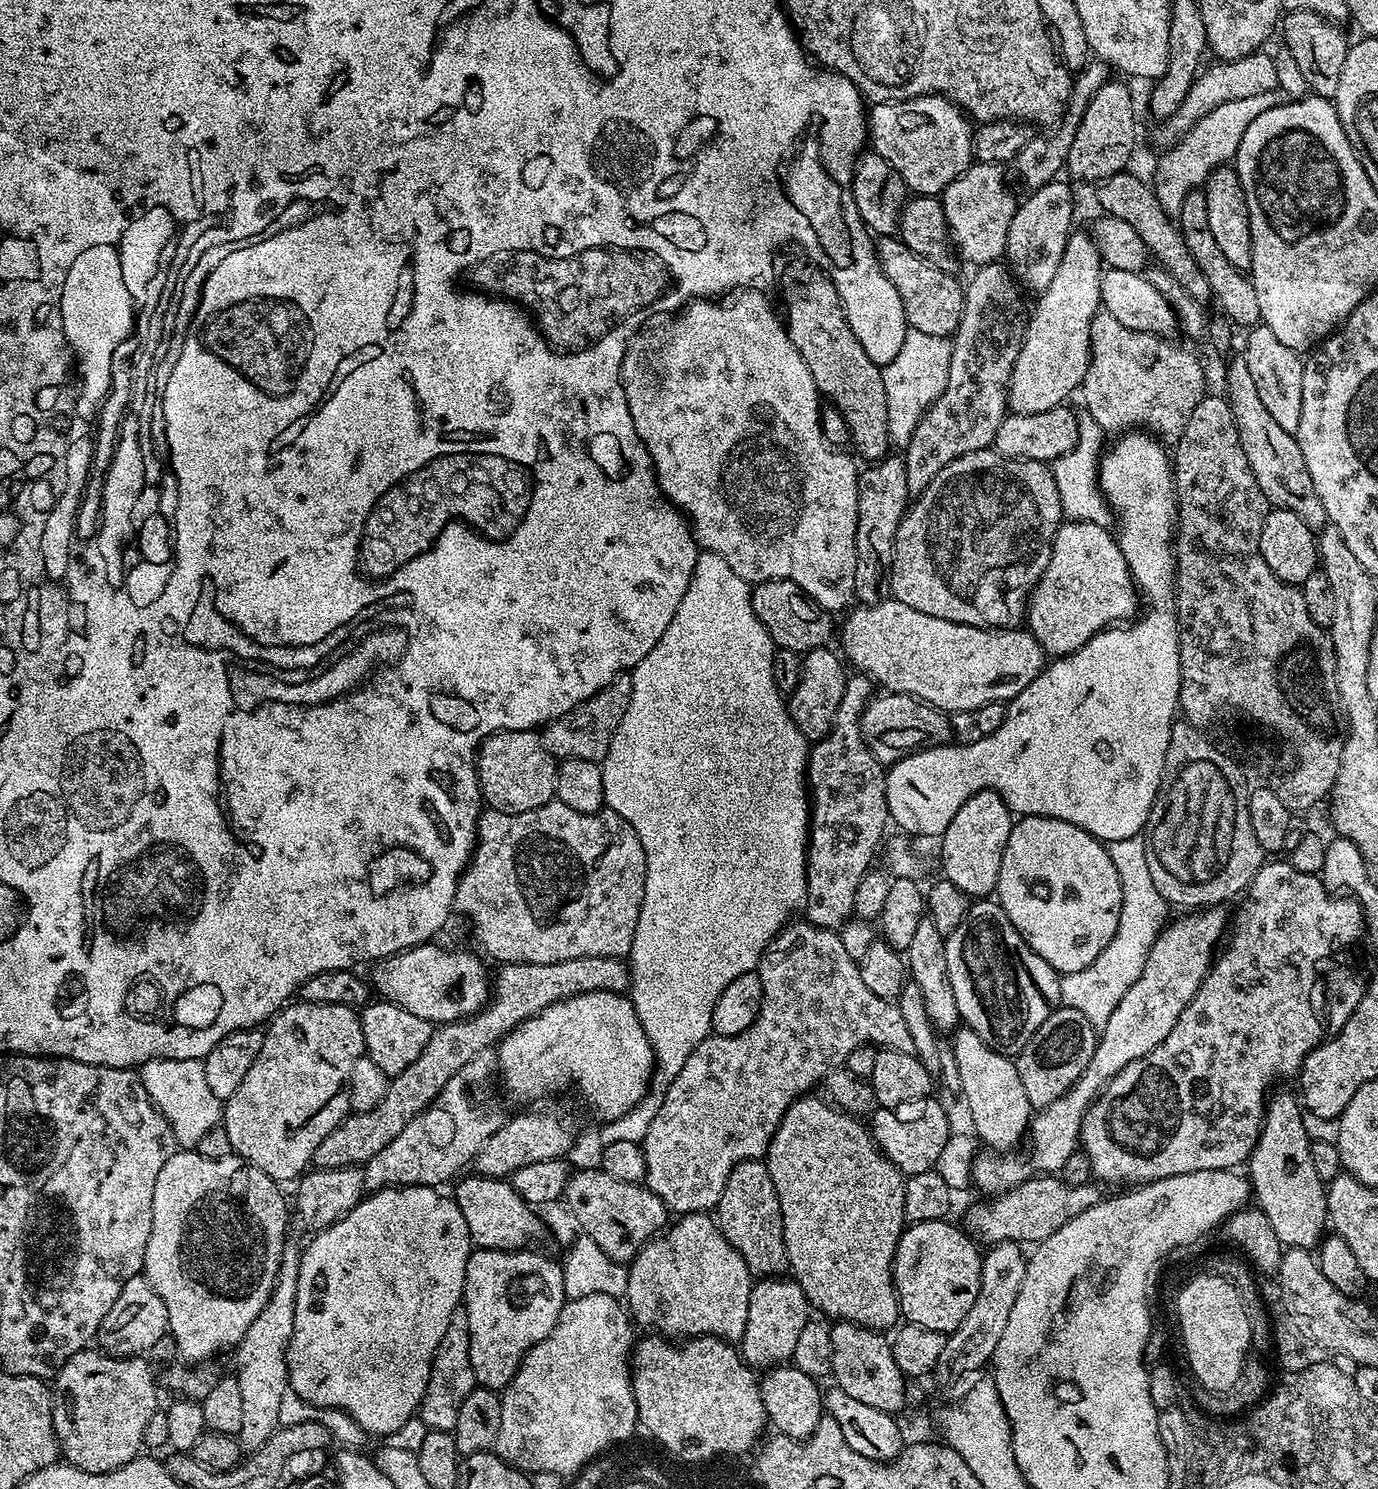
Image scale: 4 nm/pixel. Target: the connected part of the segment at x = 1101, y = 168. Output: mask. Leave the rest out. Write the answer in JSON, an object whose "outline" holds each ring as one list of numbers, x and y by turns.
{"outline":[[1116,78,1094,94,1081,116,1081,124,1073,135,1073,144,1068,152,1066,172,1076,180,1099,182,1125,171,1136,148,1136,108,1132,105,1132,92]]}

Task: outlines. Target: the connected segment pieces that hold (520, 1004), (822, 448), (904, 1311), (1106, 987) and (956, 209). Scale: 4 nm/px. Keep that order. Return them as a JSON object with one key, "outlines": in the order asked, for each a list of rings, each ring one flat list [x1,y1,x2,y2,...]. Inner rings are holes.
{"outlines":[[[614,956,578,958,570,962,554,962,553,964,506,964,499,971,500,977,497,980,495,977,490,988,490,999,482,1011,477,1012,474,1016,466,1017,465,1020,455,1020,453,1024,439,1025,433,1031,430,1042,426,1042,426,1050,422,1050,418,1062,406,1066,406,1070,402,1070,402,1074,389,1079,386,1098,382,1098,382,1102,378,1102,378,1106,374,1106,374,1110,352,1112,345,1116,344,1121,337,1128,330,1130,330,1134,326,1134,326,1138,322,1138,322,1142,318,1142,318,1150,314,1150,312,1155,312,1168,363,1166,367,1160,374,1158,374,1154,379,1154,384,1147,390,1146,390,1142,394,1142,394,1138,398,1138,398,1134,402,1134,402,1130,406,1130,406,1122,410,1122,415,1116,432,1107,434,1098,438,1098,442,1086,446,1086,446,1082,450,1082,450,1078,454,1078,454,1074,458,1074,458,1070,462,1070,462,1066,466,1066,466,1062,470,1062,470,1058,499,1045,513,1028,516,1028,522,1021,529,1020,531,1016,536,1016,546,1006,559,1000,568,1000,571,996,577,996,583,992,624,994,630,988,629,965,623,959]],[[736,290,725,295,721,299,724,300,721,304,716,298,689,300,683,308,671,318,665,319,668,321,658,325,653,332,648,332,649,330,637,332,628,341,628,349,624,351,624,361,620,367,620,384,624,388,624,398,630,410,630,418,634,418,634,430,638,438,642,438,652,459,657,485,663,496,676,505,690,521,692,535,696,537,697,545,705,552,713,552,726,558,730,570,734,570,738,578,747,580,753,586,764,580,792,580,815,604,822,606,827,612,840,614,853,603,856,590,854,566,858,526,857,461,851,455,848,457,846,453,840,452,844,450,824,437,821,424,822,397,816,391,814,378,806,362,802,362,802,354,798,354,794,342,790,342,788,329,782,323,781,317,779,315,776,317,772,313,767,298,760,292,763,291]],[[942,1219,908,1224,900,1235,892,1259,892,1277,901,1317,909,1324,917,1324,926,1330,938,1330,945,1334,962,1326,962,1318,966,1318,970,1306,974,1306,974,1298,978,1298,978,1286,982,1282,982,1252,977,1241,963,1227,955,1228,948,1223,947,1219]],[[1143,835,1131,836,1130,838,1118,838,1107,841,1106,847,1110,854,1110,860,1118,870,1118,880,1122,882,1122,914,1118,916,1118,930,1110,942,1106,942,1106,950,1086,966,1086,970,1077,972,1065,972,1060,976,1060,1003,1065,1008,1078,1010,1097,1030,1104,1028,1106,1022,1110,1022,1110,1014,1118,1007,1118,1002,1126,995,1126,990,1142,978,1142,970,1146,970,1146,958,1154,942,1160,936,1161,928,1165,927,1169,919,1170,905,1158,894,1158,886,1154,886,1154,877,1150,875,1150,862,1148,861,1148,846]],[[973,163,942,193,950,239,959,259,969,260,972,266,994,264,1005,255,1007,231,1018,200,1004,189,1004,171,998,164]]]}

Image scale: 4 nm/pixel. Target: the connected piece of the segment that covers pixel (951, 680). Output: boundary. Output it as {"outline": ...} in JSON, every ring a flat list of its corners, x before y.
{"outline":[[885,598,879,604,853,607,844,618,844,629,841,632,839,629,838,640,840,636,843,655,851,667,852,664,856,667,853,669,857,673,867,676,879,687,881,684,884,687,881,689,914,696,945,714,972,714,987,704,1013,700,1026,690,1026,686,1030,686,1030,682,1034,682,1036,675,1046,666,1044,647,1031,632,1020,628,975,628,946,622,942,618,930,618,930,614,922,614,891,598]]}

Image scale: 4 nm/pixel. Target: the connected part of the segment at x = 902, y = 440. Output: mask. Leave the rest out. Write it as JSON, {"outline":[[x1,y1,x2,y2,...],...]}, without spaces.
{"outline":[[909,329,897,357,881,369,886,393,888,438,895,447,903,448,908,444,922,414,945,389,951,353,952,345,947,337]]}

